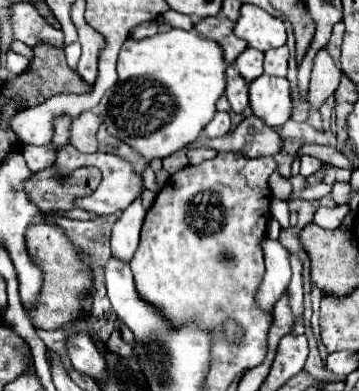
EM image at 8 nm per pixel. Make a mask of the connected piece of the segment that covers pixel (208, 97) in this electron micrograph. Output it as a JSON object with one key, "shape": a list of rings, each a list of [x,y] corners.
{"shape":[[[171,29],[167,33],[157,33],[141,41],[127,39],[117,59],[119,79],[113,87],[105,91],[99,103],[99,113],[111,135],[129,143],[147,159],[153,159],[153,155],[169,155],[171,151],[181,147],[179,139],[183,139],[183,147],[197,141],[205,125],[213,119],[217,111],[215,105],[225,93],[225,69],[227,61],[223,57],[221,45],[197,35],[195,31]]]}

